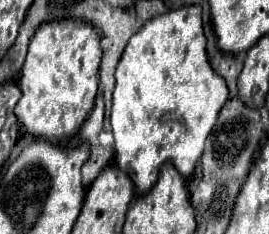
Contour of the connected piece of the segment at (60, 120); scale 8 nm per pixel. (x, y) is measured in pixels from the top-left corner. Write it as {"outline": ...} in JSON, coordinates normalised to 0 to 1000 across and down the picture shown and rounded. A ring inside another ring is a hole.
{"outline":[[[290,81],[156,98],[112,167],[67,346],[82,389],[82,415],[59,440],[59,500],[74,543],[112,577],[178,603],[245,594],[268,568],[283,577],[349,457],[372,244],[372,150],[335,98]]]}

